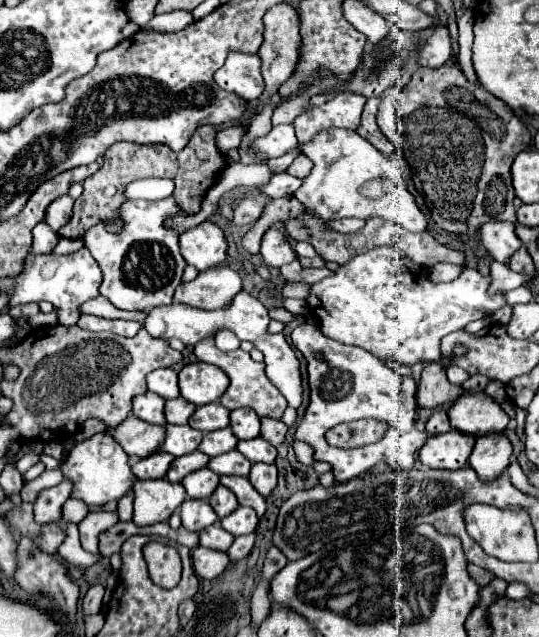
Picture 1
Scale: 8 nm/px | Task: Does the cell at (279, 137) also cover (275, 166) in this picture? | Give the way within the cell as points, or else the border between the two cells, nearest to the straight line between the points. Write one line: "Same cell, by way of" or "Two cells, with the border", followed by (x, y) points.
Two cells, with the border (265, 162), (273, 158), (279, 158), (280, 156), (289, 153), (292, 148), (299, 146)

